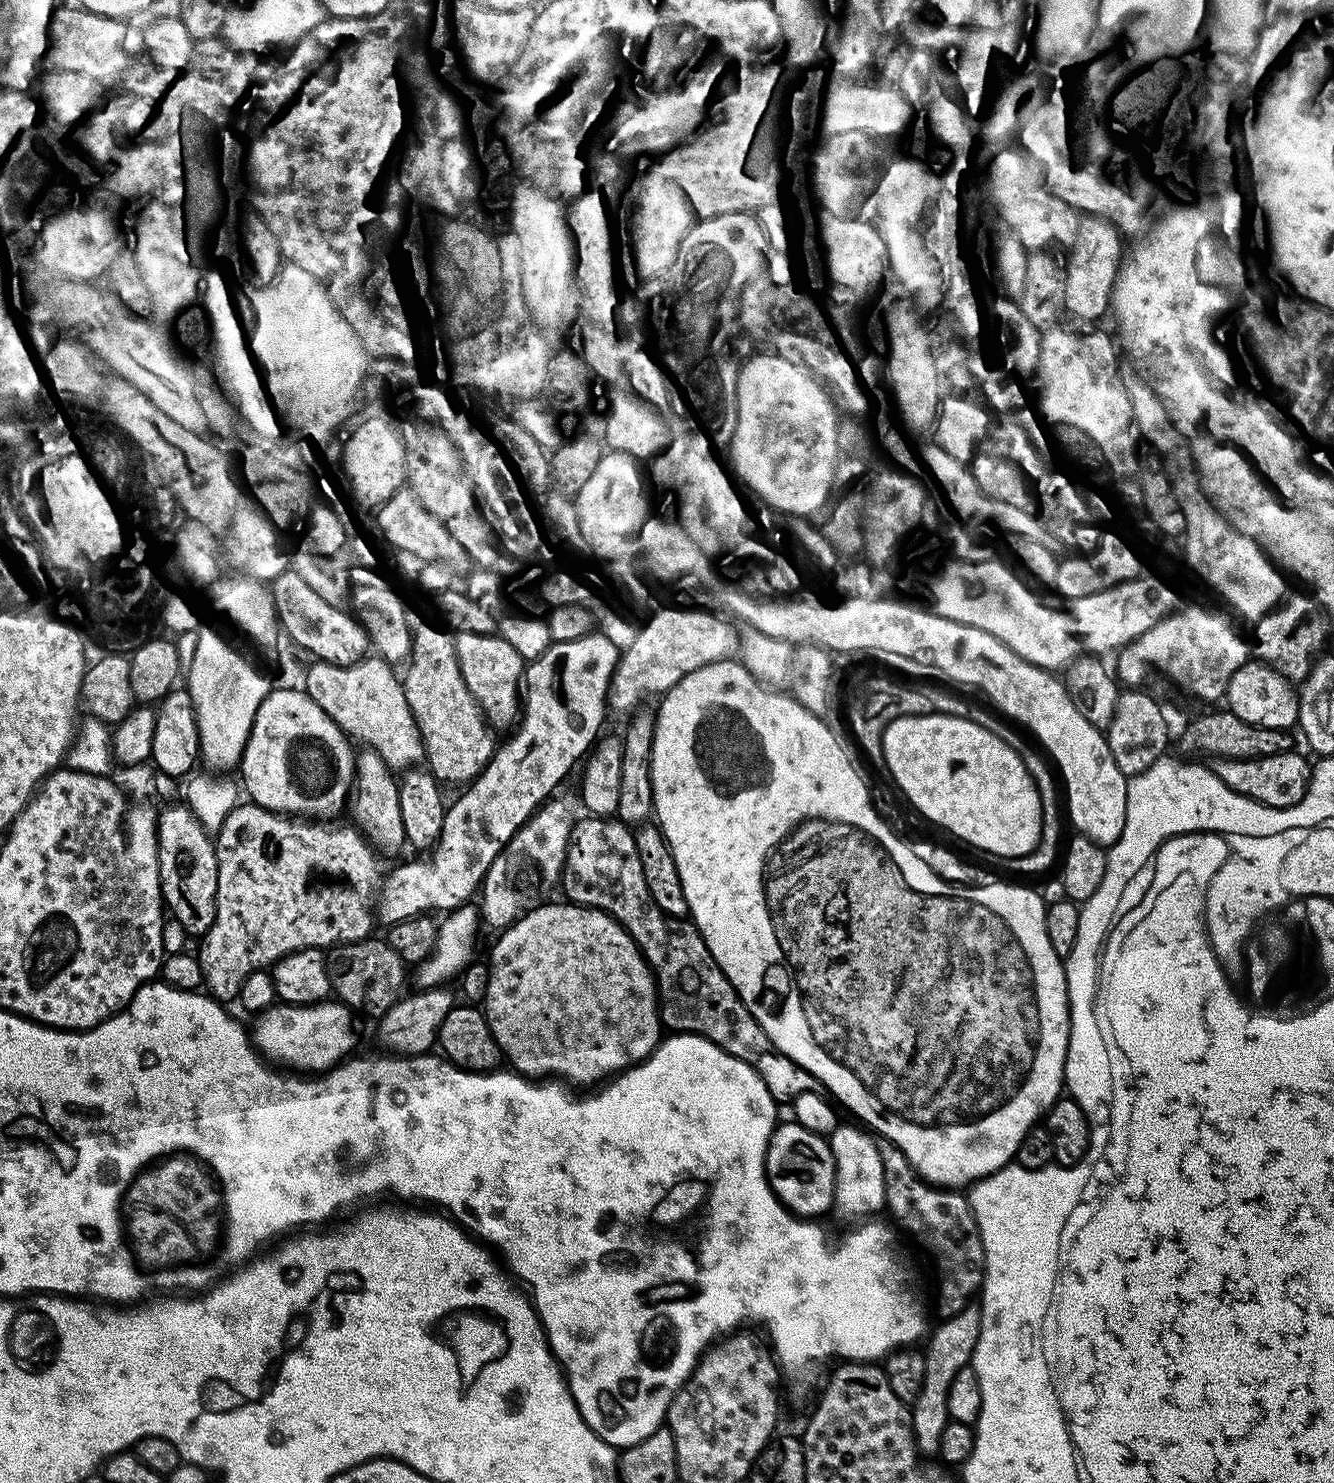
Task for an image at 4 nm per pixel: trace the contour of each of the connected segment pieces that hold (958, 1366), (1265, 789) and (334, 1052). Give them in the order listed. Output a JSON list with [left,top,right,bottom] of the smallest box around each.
[[915,1295,984,1441],[1190,746,1313,808],[248,999,374,1084]]

